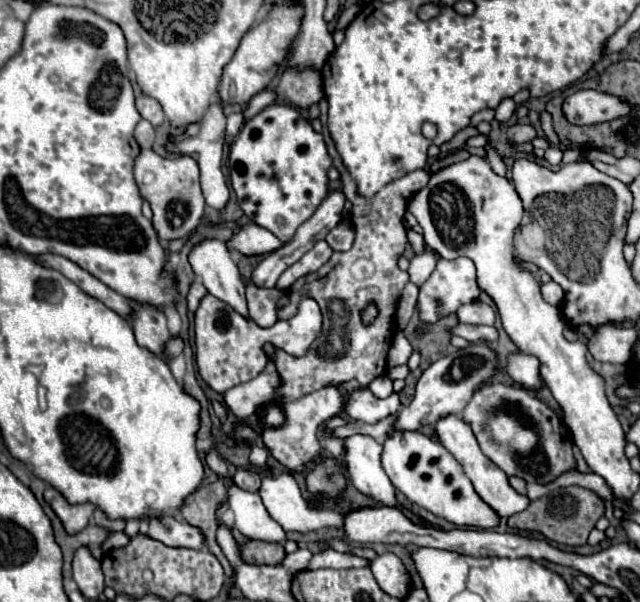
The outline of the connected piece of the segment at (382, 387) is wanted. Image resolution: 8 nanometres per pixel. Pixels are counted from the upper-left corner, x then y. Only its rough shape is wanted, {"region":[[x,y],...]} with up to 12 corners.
{"region":[[388,376],[372,380],[368,388],[376,398],[392,394]]}

